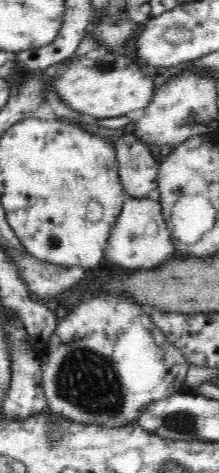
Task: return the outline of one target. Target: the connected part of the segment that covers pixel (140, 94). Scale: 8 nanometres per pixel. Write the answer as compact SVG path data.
M99 48L86 56L73 58L69 67L52 80L59 99L73 111L94 115L99 119L119 117L137 110L144 111L155 93L153 81L145 77L137 63L129 57L103 53L103 50Z

